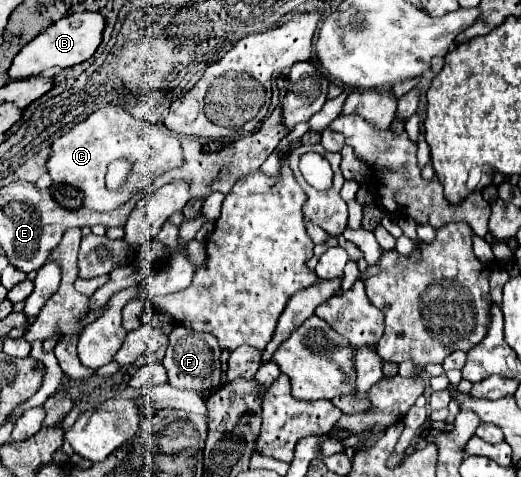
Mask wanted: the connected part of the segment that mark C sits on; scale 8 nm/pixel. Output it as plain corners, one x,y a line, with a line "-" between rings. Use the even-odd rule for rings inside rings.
105,105
99,111
95,111
93,115
89,115
83,123
75,125
71,131
67,131
65,135
61,135
59,139
53,141
53,153
47,161
47,169
49,169
49,175
53,177
53,181
73,185
81,191
83,207
101,213
101,211
117,209
127,199
131,199
129,187
119,187
117,191
109,191
105,185
107,165
115,159
127,159
133,165
131,177
141,177
143,171
153,173
149,177
149,181
143,181
147,177
141,177
141,189
145,189
151,183
151,179
155,179
171,169
177,169
185,163
181,143
173,133
169,133
167,129
149,127
149,125
141,123
139,119
131,117
121,107

